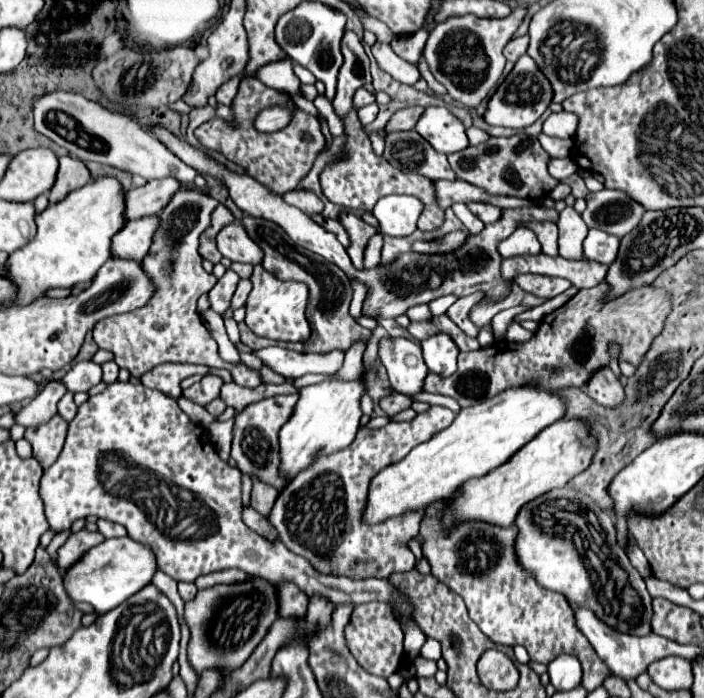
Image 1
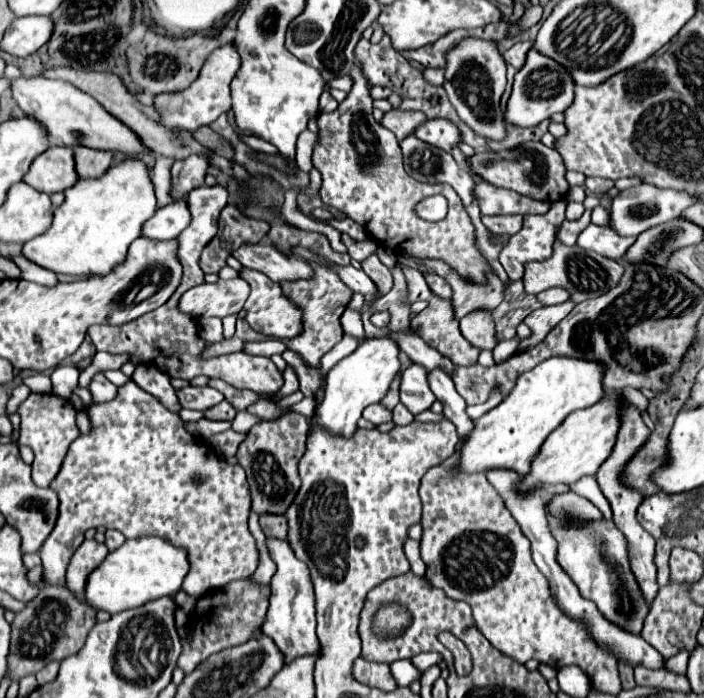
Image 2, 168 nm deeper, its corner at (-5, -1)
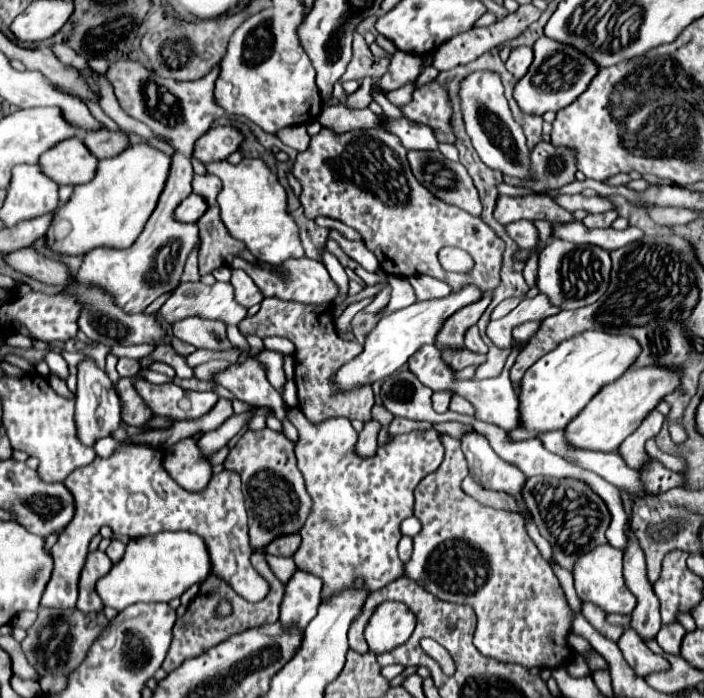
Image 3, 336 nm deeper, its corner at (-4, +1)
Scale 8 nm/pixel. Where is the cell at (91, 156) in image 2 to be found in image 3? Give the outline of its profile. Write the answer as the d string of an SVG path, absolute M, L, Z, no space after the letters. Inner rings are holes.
M98 130L98 132L88 132L82 142L86 144L86 148L98 158L112 158L118 156L120 152L124 152L124 148L128 146L128 138L120 132L110 132L110 130Z

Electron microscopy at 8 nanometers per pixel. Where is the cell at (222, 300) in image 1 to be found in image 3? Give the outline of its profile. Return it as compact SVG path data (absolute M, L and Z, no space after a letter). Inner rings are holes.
M188 282L188 284L180 284L172 292L172 296L162 306L160 314L170 324L192 316L198 316L204 320L220 320L224 324L238 324L246 316L246 308L234 300L234 286L230 282L216 282L214 286L206 286L202 282Z

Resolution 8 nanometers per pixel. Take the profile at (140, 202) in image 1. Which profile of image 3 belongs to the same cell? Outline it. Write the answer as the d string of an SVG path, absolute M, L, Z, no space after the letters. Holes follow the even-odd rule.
M230 126L210 128L202 138L196 140L192 156L202 164L220 162L226 160L232 152L236 152L240 142L242 142L242 134L236 128Z

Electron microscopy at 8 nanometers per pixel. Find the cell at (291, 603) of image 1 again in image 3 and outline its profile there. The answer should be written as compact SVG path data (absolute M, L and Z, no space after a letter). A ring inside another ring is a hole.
M296 568L286 584L286 592L280 604L280 624L286 630L304 630L316 616L316 610L322 602L320 590L322 580L310 576L310 572Z

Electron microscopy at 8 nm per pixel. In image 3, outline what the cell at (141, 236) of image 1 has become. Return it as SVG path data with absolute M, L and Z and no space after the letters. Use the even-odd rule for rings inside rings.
M190 194L184 202L180 202L178 204L178 208L174 210L174 218L178 220L178 222L196 222L200 216L202 216L202 212L206 212L206 202L200 198L200 196L194 196L194 194Z

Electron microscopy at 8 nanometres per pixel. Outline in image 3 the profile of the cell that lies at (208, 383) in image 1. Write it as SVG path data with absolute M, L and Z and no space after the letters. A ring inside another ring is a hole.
M144 380L136 382L136 390L158 416L174 416L176 420L200 418L218 402L216 392L192 392L178 388L176 384L150 384Z

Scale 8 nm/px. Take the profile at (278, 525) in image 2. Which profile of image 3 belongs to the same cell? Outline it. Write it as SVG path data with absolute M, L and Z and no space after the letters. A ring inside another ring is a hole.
M288 534L288 536L280 536L280 540L274 540L270 546L266 546L266 552L274 556L292 556L298 544L300 544L300 536Z

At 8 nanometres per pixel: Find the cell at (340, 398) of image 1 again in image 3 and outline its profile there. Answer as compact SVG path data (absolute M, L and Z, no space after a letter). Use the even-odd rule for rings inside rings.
M466 286L462 288L458 294L450 294L446 298L440 300L426 300L426 302L414 302L408 308L402 308L398 312L386 314L376 328L366 336L364 342L364 350L354 356L350 362L346 362L334 376L334 386L340 392L348 392L354 390L358 386L370 386L376 380L384 380L390 374L394 374L402 364L406 364L406 360L422 346L422 344L434 344L436 332L440 330L444 318L448 318L450 314L454 314L458 308L472 304L474 300L478 300L482 296L482 292L474 286Z

